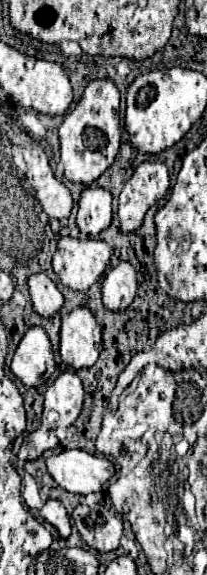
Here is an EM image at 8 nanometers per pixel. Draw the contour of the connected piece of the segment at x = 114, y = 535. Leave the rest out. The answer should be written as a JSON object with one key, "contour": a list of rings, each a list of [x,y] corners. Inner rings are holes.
{"contour":[[[78,505],[72,517],[80,537],[86,541],[88,547],[100,553],[118,549],[122,537],[122,521],[118,519],[116,513],[112,513],[106,507],[90,509],[88,505]]]}

